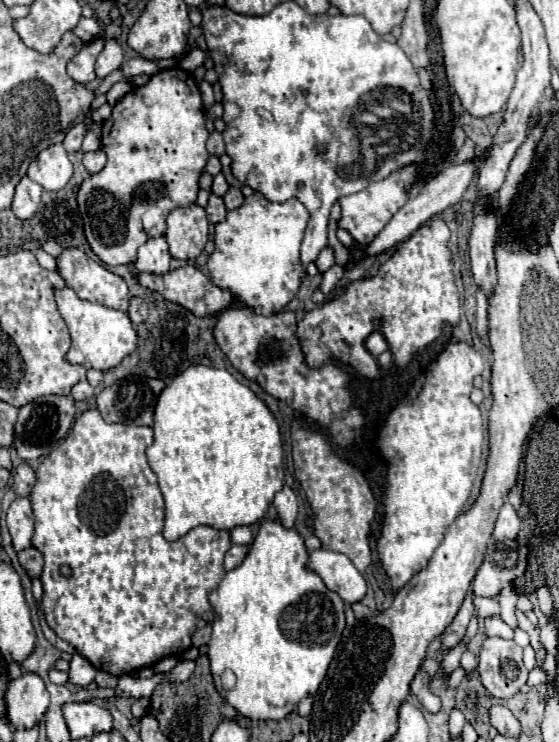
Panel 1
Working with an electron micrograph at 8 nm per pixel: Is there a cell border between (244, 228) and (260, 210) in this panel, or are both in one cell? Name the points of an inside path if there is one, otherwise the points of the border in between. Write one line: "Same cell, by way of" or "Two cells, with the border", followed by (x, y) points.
Same cell, by way of (247, 231)

